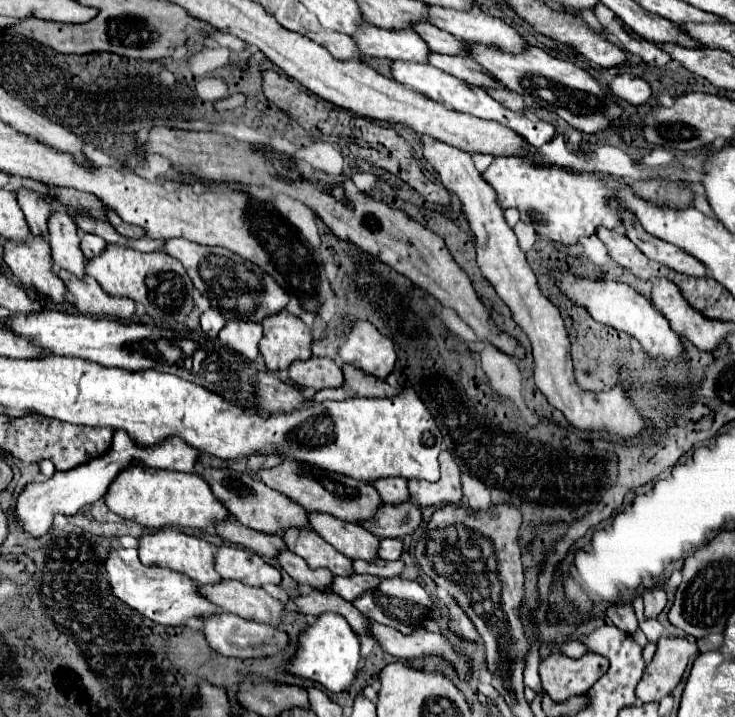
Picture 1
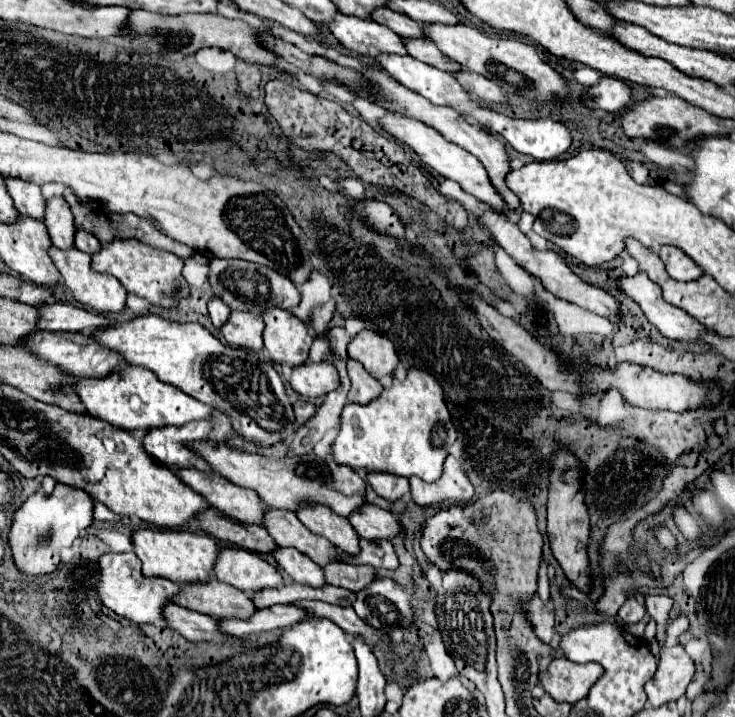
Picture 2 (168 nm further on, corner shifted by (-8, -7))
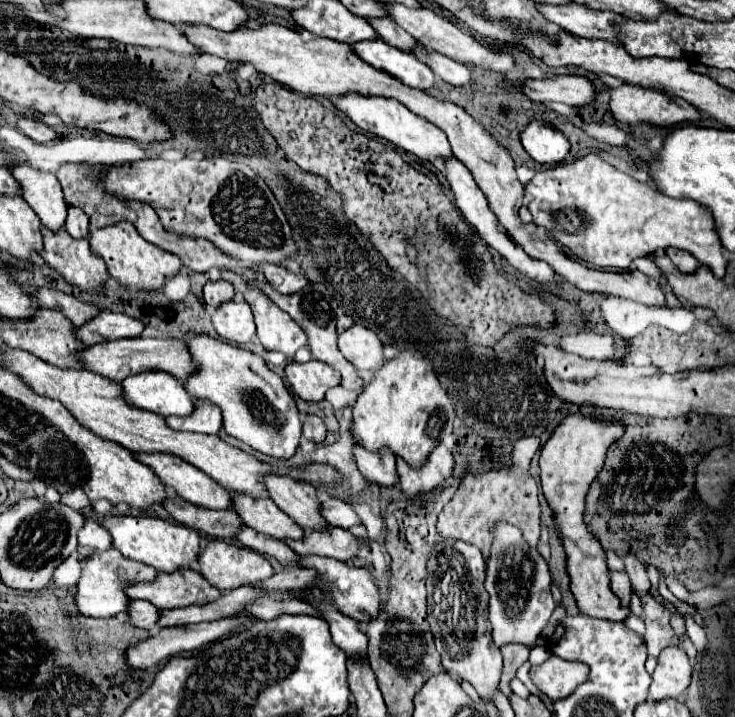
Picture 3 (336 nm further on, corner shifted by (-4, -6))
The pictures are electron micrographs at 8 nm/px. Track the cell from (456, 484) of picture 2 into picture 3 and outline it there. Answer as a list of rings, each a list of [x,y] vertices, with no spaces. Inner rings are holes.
[[[440,443],[436,449],[432,449],[432,453],[428,455],[428,459],[424,461],[424,467],[410,467],[408,463],[404,463],[402,459],[398,459],[396,463],[398,467],[398,477],[400,477],[400,489],[406,495],[418,495],[418,493],[426,493],[434,487],[444,485],[450,477],[452,477],[452,469],[454,469],[454,457],[452,453]]]

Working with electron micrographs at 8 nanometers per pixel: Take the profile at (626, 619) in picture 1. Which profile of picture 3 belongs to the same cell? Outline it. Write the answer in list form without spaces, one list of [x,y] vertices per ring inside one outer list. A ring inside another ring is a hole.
[[[612,571],[612,573],[610,573],[610,587],[612,587],[612,591],[620,597],[622,605],[628,607],[628,605],[630,605],[632,587],[630,587],[630,579],[628,579],[626,571]]]

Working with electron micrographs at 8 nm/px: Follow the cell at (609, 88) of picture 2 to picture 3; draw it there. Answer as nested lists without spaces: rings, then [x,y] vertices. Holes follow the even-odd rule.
[[[552,75],[544,79],[524,79],[522,93],[532,101],[558,101],[574,107],[592,103],[594,87],[586,77]]]

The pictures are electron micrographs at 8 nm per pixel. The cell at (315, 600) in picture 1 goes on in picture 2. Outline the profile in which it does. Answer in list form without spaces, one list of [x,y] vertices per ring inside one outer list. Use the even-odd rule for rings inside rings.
[[[280,604],[258,610],[250,620],[220,620],[220,626],[226,634],[232,636],[248,636],[256,632],[266,632],[274,628],[290,628],[304,618],[310,618],[308,610],[302,610],[296,604]]]

